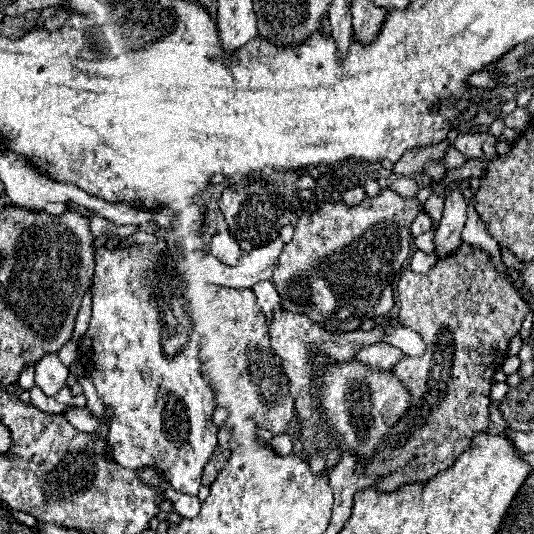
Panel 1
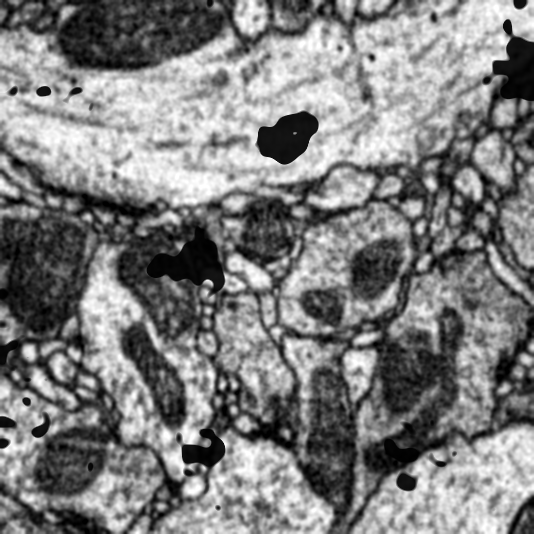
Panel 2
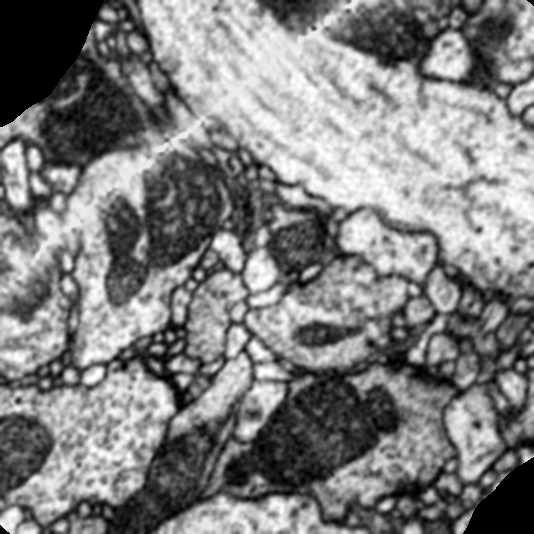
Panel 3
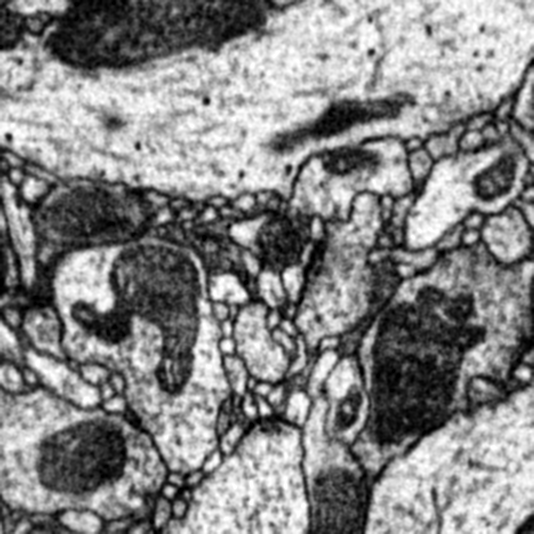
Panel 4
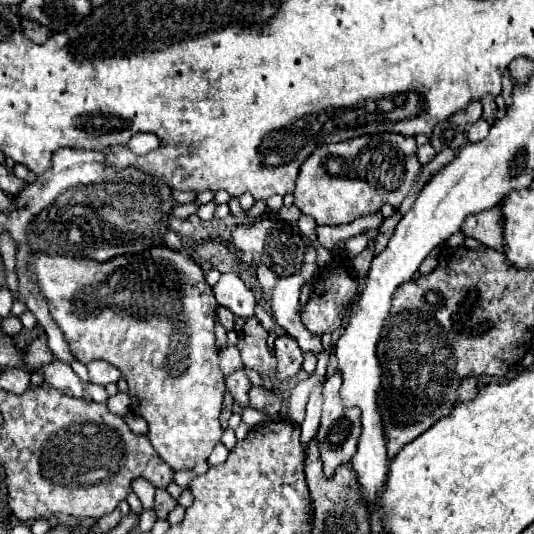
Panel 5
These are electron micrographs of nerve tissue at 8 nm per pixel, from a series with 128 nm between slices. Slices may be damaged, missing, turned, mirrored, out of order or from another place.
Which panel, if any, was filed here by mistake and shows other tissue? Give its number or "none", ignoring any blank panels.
none

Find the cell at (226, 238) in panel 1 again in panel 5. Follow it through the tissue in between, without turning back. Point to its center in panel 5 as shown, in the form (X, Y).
(285, 295)

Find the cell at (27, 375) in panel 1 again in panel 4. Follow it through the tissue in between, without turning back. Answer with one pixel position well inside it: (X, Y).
(14, 318)

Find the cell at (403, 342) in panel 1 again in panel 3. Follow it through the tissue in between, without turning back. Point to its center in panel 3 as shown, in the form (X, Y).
(273, 372)

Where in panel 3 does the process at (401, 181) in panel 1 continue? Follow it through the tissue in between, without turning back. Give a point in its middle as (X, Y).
(419, 311)

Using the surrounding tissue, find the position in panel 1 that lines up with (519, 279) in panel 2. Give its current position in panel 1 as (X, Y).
(510, 272)

